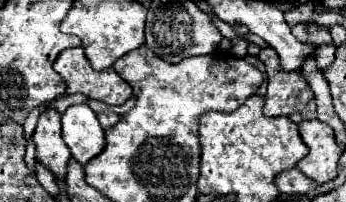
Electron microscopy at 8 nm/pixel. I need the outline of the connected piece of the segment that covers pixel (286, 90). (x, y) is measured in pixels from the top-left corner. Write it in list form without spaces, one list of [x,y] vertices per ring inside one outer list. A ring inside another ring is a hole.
[[[272,47],[260,51],[260,61],[266,65],[268,75],[268,93],[264,115],[278,117],[278,115],[292,115],[292,113],[308,113],[316,109],[314,93],[308,83],[302,79],[300,71],[284,71],[280,67],[280,57]]]

